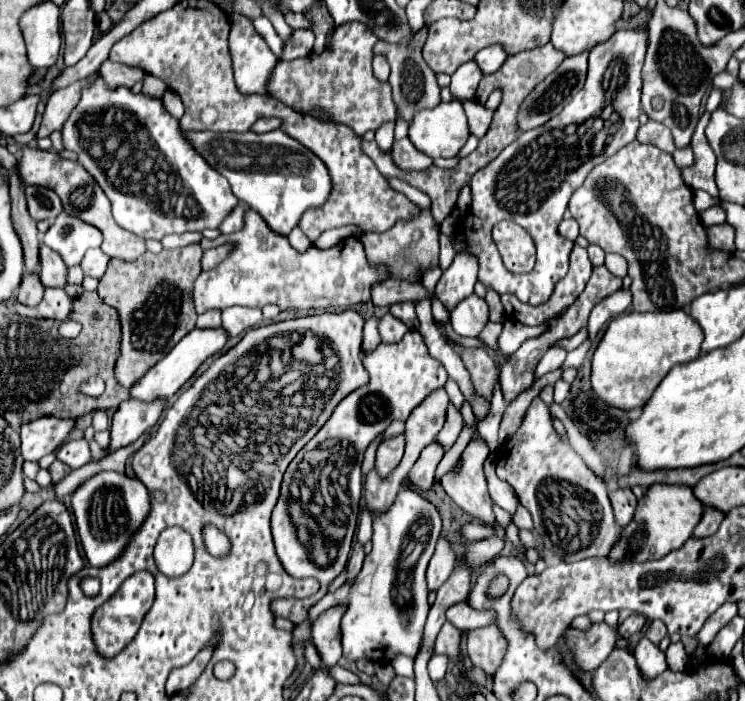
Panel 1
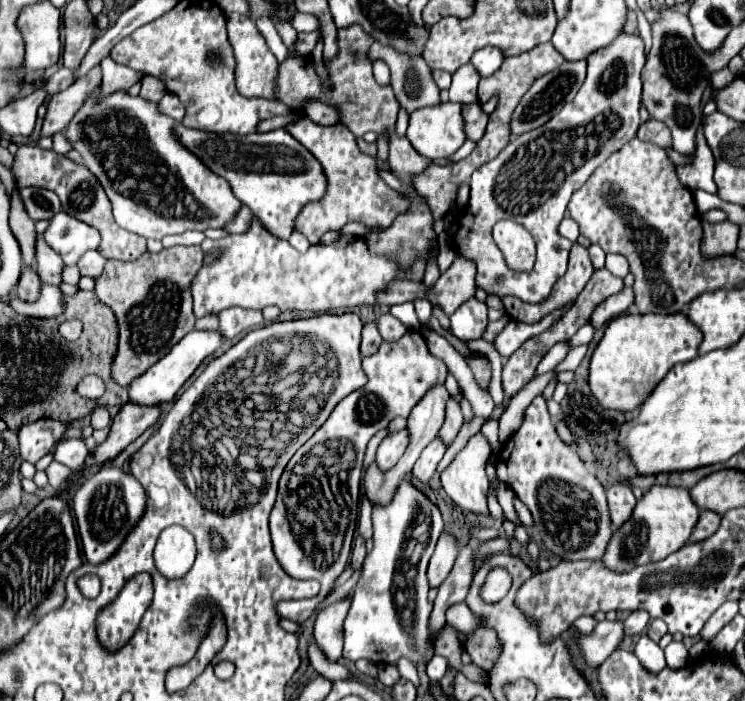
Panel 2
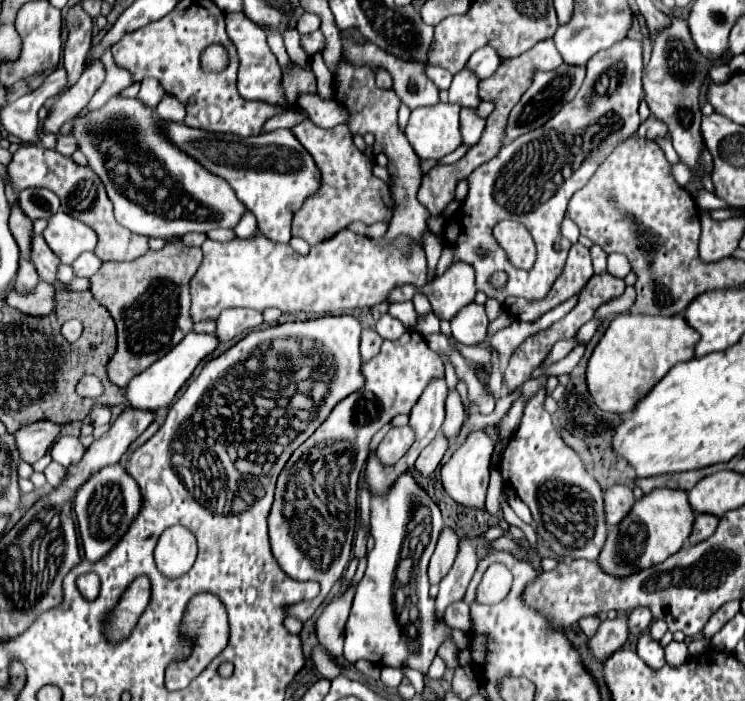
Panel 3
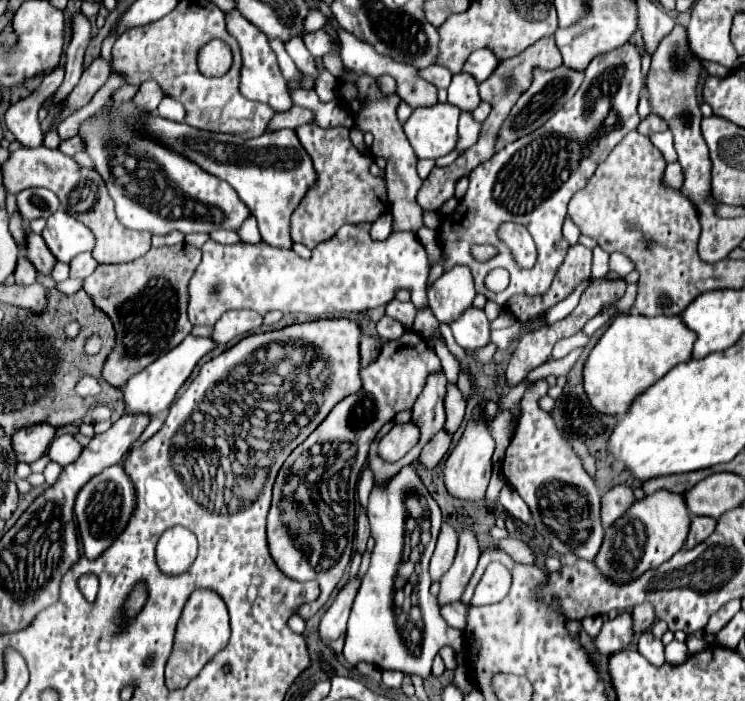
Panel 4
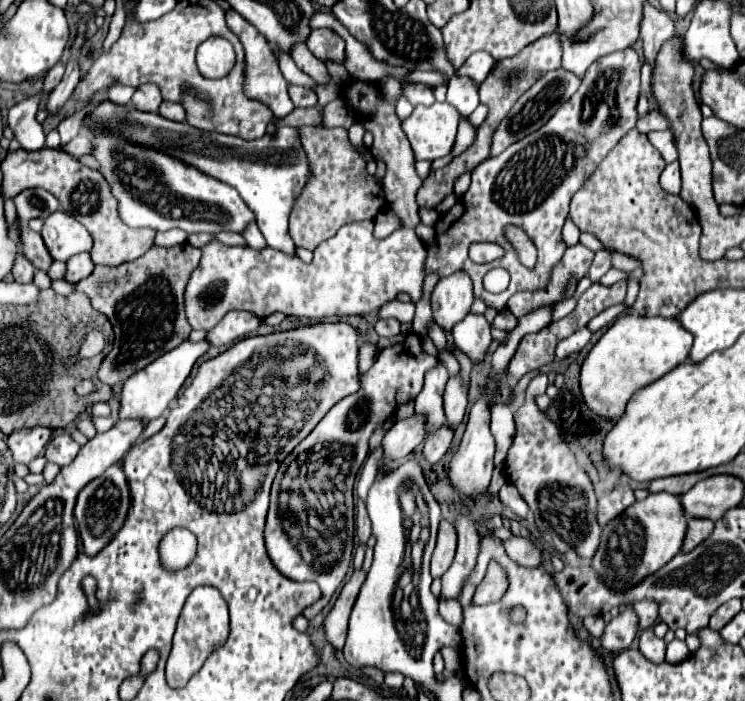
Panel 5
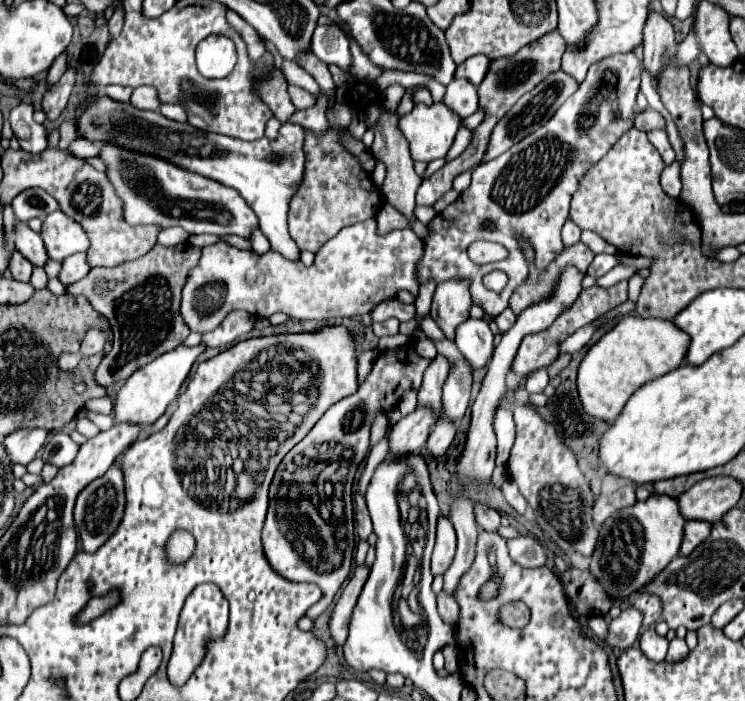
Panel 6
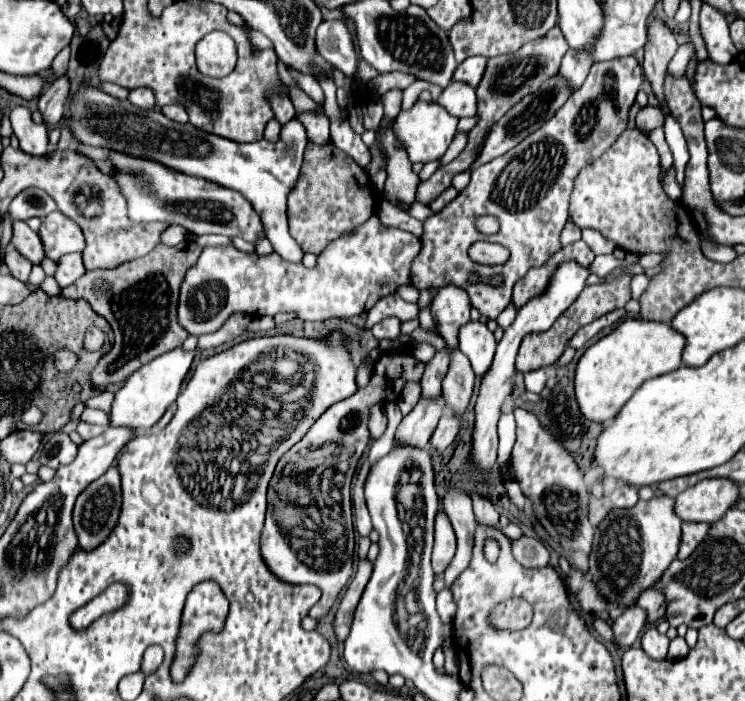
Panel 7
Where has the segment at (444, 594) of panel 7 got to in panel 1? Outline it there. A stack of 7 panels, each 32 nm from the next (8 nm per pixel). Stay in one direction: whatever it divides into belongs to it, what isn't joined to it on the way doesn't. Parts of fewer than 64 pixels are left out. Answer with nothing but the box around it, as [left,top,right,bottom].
[446,602,496,630]

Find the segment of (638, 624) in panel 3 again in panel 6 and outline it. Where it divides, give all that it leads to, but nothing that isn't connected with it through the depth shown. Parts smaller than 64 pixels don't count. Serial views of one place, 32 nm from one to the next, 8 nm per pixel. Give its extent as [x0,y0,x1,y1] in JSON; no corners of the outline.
[634,594,662,628]

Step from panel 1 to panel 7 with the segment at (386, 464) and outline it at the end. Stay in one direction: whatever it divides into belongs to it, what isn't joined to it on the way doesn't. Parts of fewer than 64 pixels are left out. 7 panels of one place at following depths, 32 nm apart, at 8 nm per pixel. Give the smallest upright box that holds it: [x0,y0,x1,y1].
[394,400,444,448]

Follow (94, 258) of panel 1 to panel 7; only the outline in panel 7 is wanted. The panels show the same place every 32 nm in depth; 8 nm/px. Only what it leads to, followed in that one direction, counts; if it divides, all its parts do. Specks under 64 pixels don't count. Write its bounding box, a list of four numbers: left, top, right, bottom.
[56,254,86,288]

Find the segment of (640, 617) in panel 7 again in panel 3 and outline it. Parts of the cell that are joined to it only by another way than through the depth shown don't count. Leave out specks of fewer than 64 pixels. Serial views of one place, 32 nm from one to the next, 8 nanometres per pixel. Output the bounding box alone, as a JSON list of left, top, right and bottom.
[586,616,628,660]

